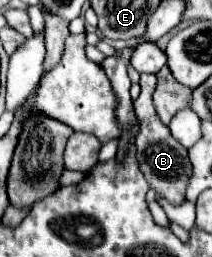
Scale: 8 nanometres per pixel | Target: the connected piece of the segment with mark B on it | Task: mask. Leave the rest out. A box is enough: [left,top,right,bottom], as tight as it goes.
[133,74,191,204]

